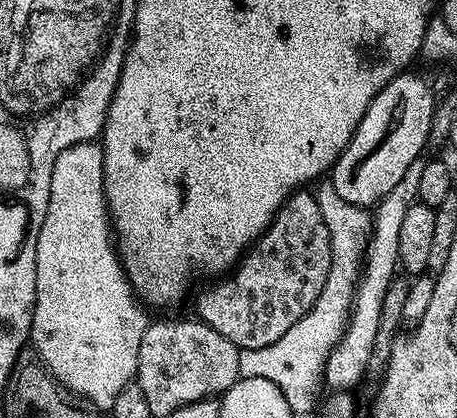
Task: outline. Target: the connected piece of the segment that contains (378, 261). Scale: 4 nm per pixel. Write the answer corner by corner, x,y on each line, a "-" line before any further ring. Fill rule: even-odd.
423,160
410,163
410,167
406,167
406,175
402,175
402,179
398,179
394,188
375,206
372,238
368,240
368,251
364,254
364,268
360,284
356,287
356,298
352,300
348,326
334,351
330,351
324,368
324,385
333,385
333,390
351,390
351,385
358,384
360,376
368,373
374,335
378,335
378,319
382,315
382,299
386,299
388,285
398,275
398,234
402,231
402,219
406,211
418,198
418,179
422,175
423,166

